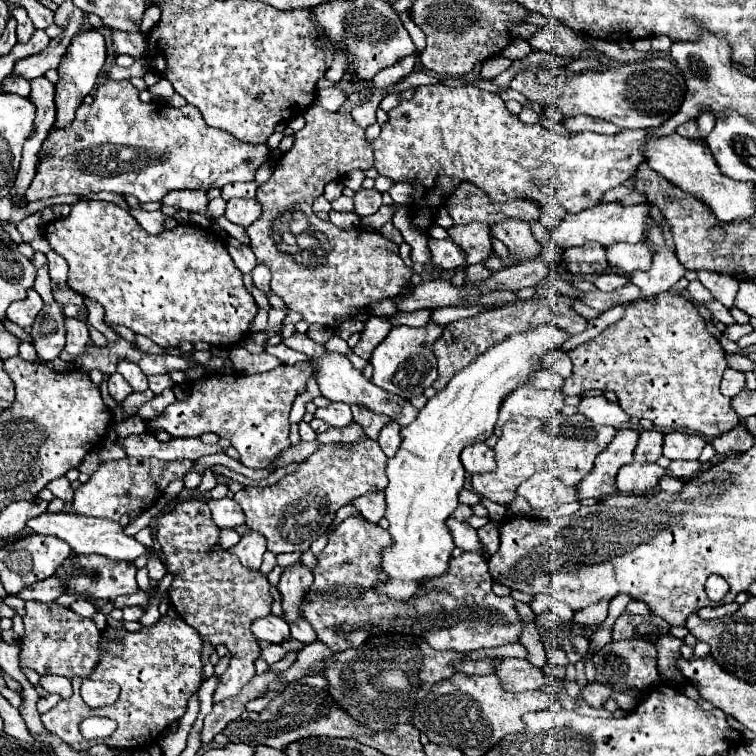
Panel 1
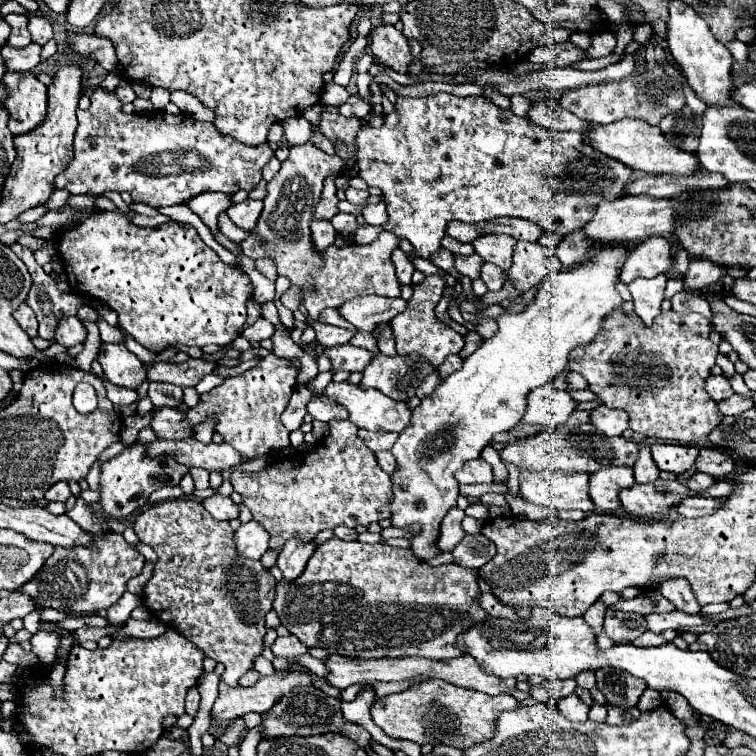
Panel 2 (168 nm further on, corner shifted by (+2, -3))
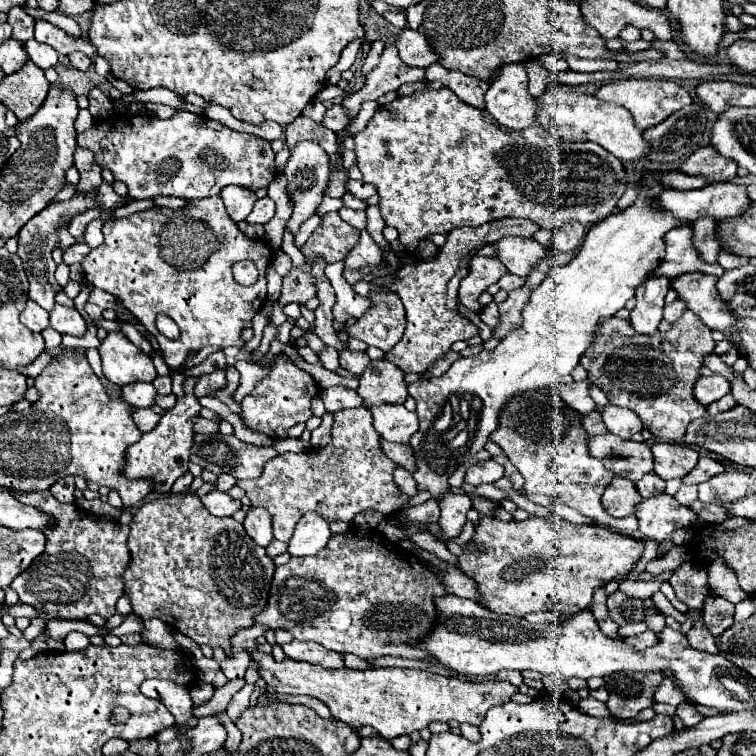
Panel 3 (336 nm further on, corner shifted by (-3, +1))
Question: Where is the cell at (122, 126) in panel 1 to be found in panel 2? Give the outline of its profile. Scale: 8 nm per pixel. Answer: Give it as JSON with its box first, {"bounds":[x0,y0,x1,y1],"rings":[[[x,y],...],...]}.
{"bounds":[57,88,273,208],"rings":[[[97,88],[91,94],[91,108],[77,110],[79,126],[75,132],[75,158],[67,166],[67,170],[57,176],[57,188],[67,188],[71,194],[103,194],[105,190],[129,192],[133,202],[143,202],[153,208],[159,208],[185,204],[193,196],[209,190],[227,194],[239,190],[253,190],[261,180],[261,168],[273,158],[273,150],[267,142],[259,146],[245,146],[243,142],[221,134],[213,124],[193,120],[187,114],[125,114],[121,106],[123,104],[113,92]]]}

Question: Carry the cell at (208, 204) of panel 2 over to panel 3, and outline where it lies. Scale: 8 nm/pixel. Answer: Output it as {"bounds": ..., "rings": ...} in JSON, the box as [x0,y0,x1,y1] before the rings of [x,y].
{"bounds":[220,186,256,220],"rings":[[[226,186],[226,190],[220,192],[220,198],[224,200],[226,212],[232,220],[244,220],[256,202],[254,192],[242,190],[242,186]]]}

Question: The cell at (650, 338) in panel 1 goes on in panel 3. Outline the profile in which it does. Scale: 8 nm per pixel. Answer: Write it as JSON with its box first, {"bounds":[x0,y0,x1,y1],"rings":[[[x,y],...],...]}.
{"bounds":[580,310,714,442],"rings":[[[690,310],[668,332],[642,336],[622,318],[606,318],[598,332],[604,334],[598,334],[580,364],[586,368],[588,380],[600,386],[614,406],[630,408],[640,416],[644,430],[666,442],[680,442],[690,422],[708,416],[708,408],[694,398],[694,384],[706,356],[714,350],[714,340],[708,326]]]}

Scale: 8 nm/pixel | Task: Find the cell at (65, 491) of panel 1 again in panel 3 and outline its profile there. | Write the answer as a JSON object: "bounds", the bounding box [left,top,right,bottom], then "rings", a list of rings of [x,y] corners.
{"bounds":[50,478,74,502],"rings":[[[62,478],[50,488],[58,502],[74,502],[74,478]]]}

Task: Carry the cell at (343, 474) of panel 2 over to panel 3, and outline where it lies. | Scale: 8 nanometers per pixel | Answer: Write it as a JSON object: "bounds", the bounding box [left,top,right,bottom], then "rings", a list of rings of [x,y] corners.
{"bounds":[236,408,410,542],"rings":[[[350,408],[340,410],[334,414],[334,426],[332,426],[332,442],[324,448],[312,448],[310,452],[286,452],[278,454],[270,462],[266,462],[262,474],[252,480],[236,480],[236,486],[240,486],[246,496],[250,498],[252,506],[262,506],[272,514],[274,524],[274,538],[280,542],[288,542],[292,538],[296,522],[306,512],[318,512],[326,522],[352,522],[356,514],[374,510],[382,516],[390,518],[398,514],[404,506],[410,504],[410,496],[406,496],[396,482],[392,480],[392,472],[396,468],[396,462],[392,462],[380,448],[380,434],[372,426],[370,412],[366,408]]]}

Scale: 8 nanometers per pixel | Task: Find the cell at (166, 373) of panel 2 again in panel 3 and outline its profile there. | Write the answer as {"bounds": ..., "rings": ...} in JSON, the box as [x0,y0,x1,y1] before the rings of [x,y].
{"bounds":[194,370,226,396],"rings":[[[214,370],[210,374],[202,374],[196,378],[196,386],[194,386],[194,394],[196,396],[212,396],[218,388],[222,388],[226,384],[226,374],[224,370]]]}

